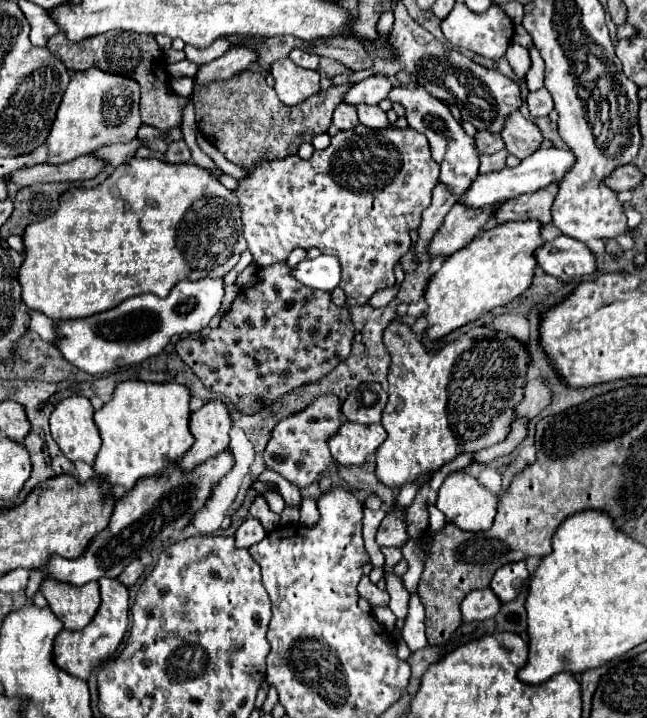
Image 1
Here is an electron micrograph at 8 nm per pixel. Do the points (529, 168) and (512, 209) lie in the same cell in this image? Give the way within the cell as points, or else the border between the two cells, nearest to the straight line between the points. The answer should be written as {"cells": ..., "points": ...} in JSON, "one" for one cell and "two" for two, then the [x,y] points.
{"cells":"two","points":[[500,203],[515,199],[523,194],[539,191],[549,184],[559,183]]}

